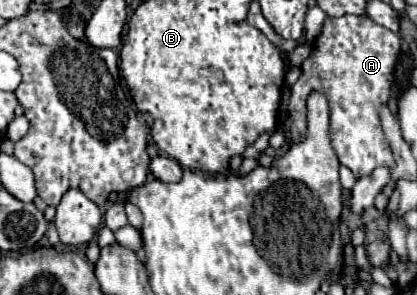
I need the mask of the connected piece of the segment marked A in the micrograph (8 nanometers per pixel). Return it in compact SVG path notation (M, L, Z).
M327 17L311 55L301 65L301 77L291 89L289 99L289 143L303 141L307 129L305 101L311 91L321 91L329 99L331 144L339 163L349 167L359 179L369 175L377 165L395 167L389 143L381 129L379 111L387 105L394 84L394 69L401 47L397 33L373 23L369 17Z

